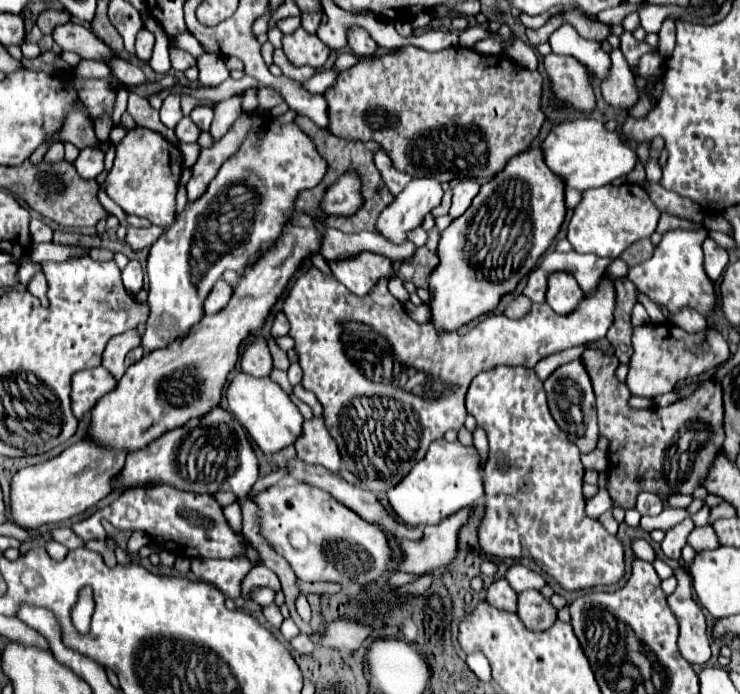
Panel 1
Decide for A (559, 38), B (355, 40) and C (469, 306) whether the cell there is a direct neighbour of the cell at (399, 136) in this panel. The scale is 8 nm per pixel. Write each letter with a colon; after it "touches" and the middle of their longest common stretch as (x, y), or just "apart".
A: apart
B: touches (369, 57)
C: touches (511, 159)

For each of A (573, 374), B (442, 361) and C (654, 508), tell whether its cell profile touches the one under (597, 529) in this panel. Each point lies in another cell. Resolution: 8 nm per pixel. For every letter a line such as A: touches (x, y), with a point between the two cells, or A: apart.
A: touches (555, 420)
B: touches (487, 370)
C: apart

